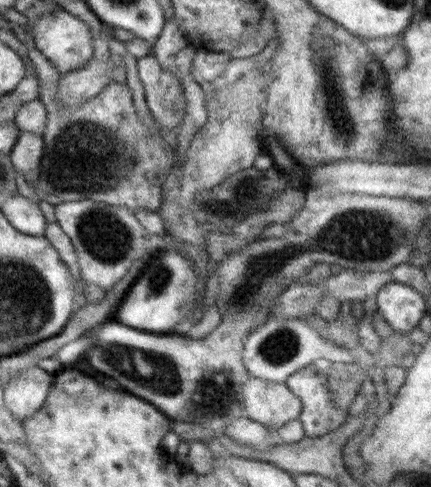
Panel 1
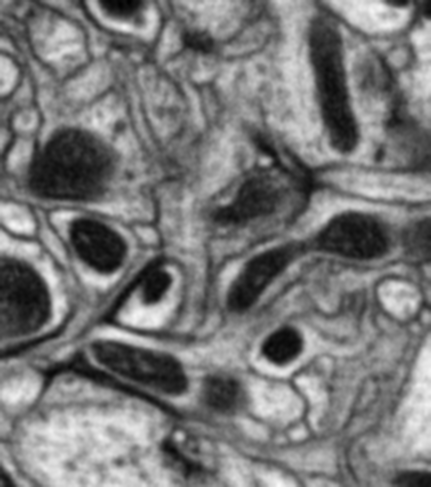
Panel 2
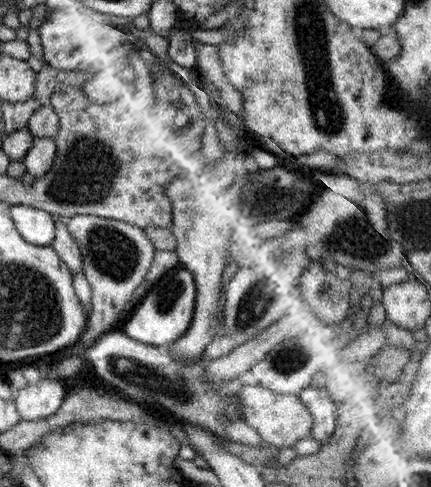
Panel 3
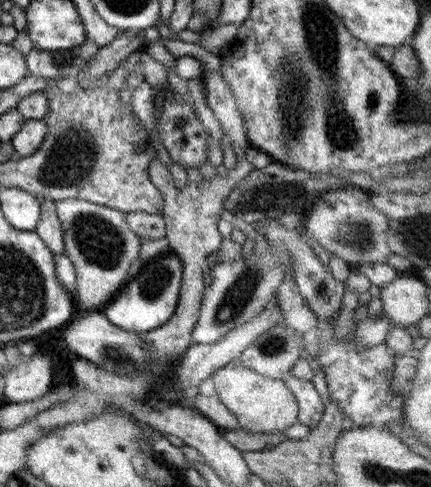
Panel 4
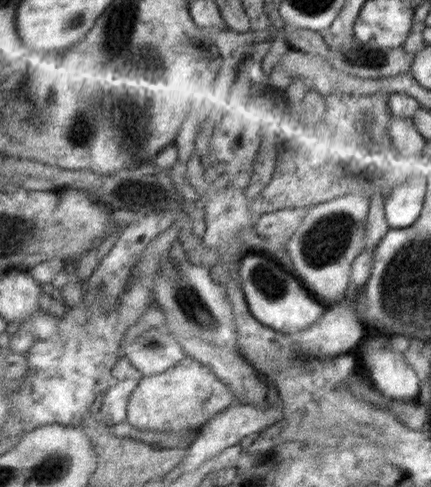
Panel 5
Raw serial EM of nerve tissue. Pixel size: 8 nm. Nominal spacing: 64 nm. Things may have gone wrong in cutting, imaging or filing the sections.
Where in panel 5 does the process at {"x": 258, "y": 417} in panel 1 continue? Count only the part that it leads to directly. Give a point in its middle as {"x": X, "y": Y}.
{"x": 172, "y": 403}

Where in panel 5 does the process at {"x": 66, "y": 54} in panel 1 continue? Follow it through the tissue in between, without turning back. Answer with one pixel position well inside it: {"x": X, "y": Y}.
{"x": 385, "y": 18}

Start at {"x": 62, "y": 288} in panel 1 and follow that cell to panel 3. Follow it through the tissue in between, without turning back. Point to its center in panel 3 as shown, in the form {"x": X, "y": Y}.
{"x": 17, "y": 300}

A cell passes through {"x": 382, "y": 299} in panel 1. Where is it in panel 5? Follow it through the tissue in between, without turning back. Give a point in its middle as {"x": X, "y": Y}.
{"x": 14, "y": 294}

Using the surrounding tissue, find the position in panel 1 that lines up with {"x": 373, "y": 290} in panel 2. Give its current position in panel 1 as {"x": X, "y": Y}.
{"x": 374, "y": 296}

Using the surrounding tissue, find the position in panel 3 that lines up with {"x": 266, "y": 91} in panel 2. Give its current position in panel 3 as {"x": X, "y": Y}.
{"x": 252, "y": 79}

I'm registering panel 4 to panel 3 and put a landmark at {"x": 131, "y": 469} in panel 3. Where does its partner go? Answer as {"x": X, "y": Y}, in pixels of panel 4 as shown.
{"x": 118, "y": 455}

